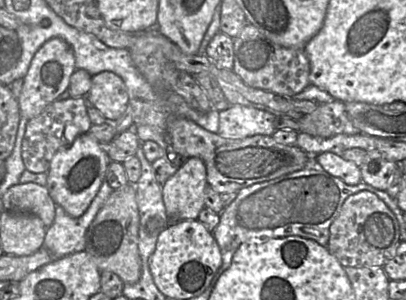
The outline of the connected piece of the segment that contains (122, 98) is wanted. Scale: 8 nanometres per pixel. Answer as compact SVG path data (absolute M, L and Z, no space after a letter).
M103 71L92 76L86 102L107 120L117 120L128 105L128 92L123 80L113 72Z

